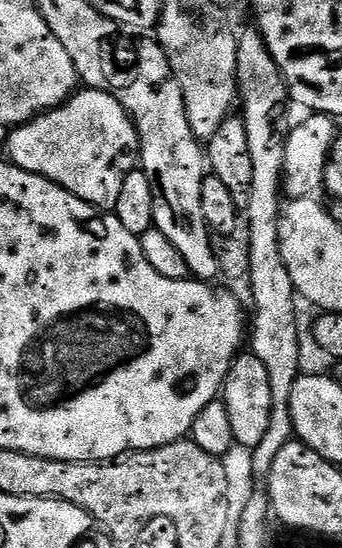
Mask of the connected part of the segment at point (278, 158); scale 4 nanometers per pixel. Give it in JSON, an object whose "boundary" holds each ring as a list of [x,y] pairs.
{"boundary":[[[251,26],[244,33],[239,33],[236,45],[238,46],[238,70],[236,82],[238,85],[238,98],[244,104],[242,119],[246,126],[246,142],[250,142],[250,159],[254,165],[254,186],[250,190],[250,202],[246,209],[246,224],[248,232],[246,239],[249,248],[248,280],[252,284],[253,300],[251,307],[256,308],[254,324],[250,326],[250,344],[252,340],[251,355],[266,366],[266,375],[270,378],[270,426],[266,426],[266,434],[256,448],[251,449],[252,472],[260,478],[266,478],[278,458],[282,446],[286,446],[294,439],[292,419],[290,418],[290,390],[294,390],[294,382],[301,376],[300,368],[300,324],[296,321],[296,300],[298,293],[294,282],[290,278],[290,270],[286,270],[286,262],[282,262],[280,249],[280,214],[282,211],[282,185],[284,182],[284,159],[286,158],[286,127],[284,128],[284,107],[289,107],[290,97],[288,87],[284,81],[282,70],[278,62],[270,54],[264,36],[259,27]]]}

